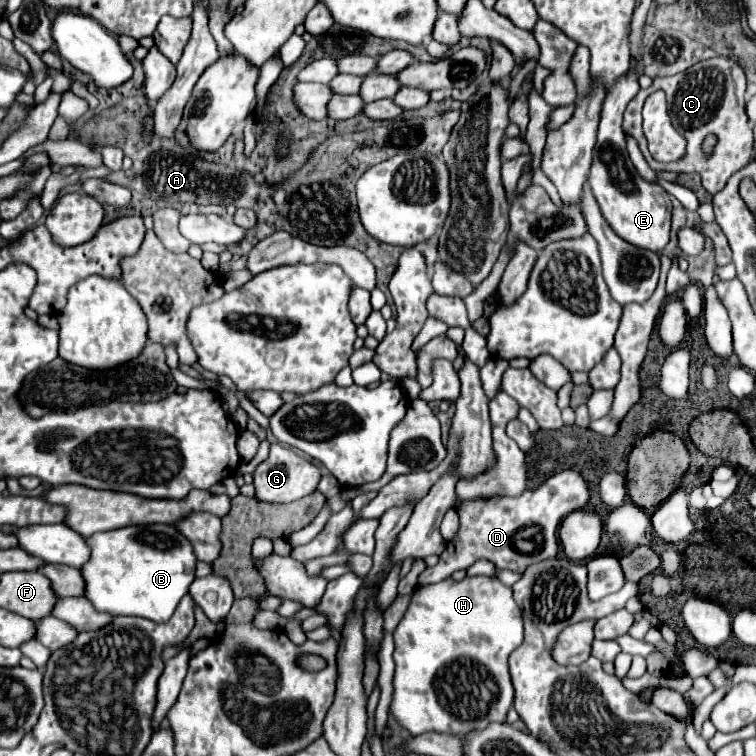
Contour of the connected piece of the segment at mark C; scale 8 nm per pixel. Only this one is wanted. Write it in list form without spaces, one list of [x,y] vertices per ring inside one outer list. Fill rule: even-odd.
[[[724,56],[710,58],[710,60],[704,60],[704,62],[690,66],[682,74],[674,74],[674,76],[666,76],[666,78],[654,78],[654,84],[651,87],[640,89],[626,107],[622,128],[636,139],[645,160],[656,172],[658,170],[698,172],[702,176],[702,186],[710,194],[718,194],[726,186],[728,178],[734,172],[742,170],[752,160],[752,150],[754,150],[752,126],[748,122],[746,112],[742,112],[742,100],[736,94],[736,90],[738,90],[738,84],[732,76],[732,62]],[[654,90],[662,90],[666,94],[672,124],[686,138],[686,154],[668,164],[656,162],[652,158],[642,130],[643,104]],[[708,134],[714,134],[718,138],[712,154],[704,154],[704,150],[702,150],[702,142]]]

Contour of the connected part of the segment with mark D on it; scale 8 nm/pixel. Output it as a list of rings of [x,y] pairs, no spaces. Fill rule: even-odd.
[[[562,470],[550,476],[540,488],[526,490],[522,496],[494,496],[488,500],[472,500],[456,504],[460,514],[458,536],[446,544],[440,562],[434,568],[426,568],[418,584],[430,584],[444,580],[454,570],[466,570],[476,560],[488,560],[498,564],[498,568],[510,568],[514,572],[524,572],[528,566],[542,560],[554,558],[558,552],[558,526],[560,520],[574,508],[588,506],[588,486],[578,472]],[[574,490],[574,492],[566,492]]]

